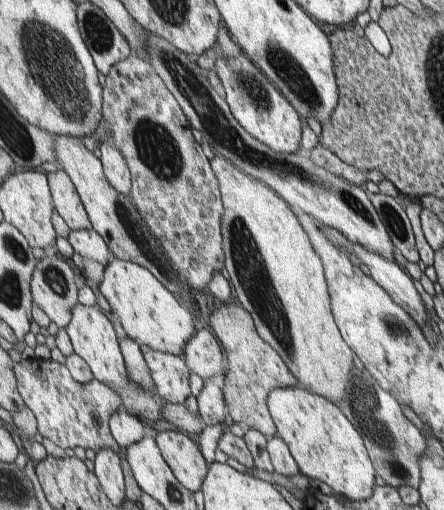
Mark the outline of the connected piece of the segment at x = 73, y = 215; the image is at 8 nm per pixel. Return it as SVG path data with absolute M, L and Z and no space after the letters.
M62 168L47 173L51 191L53 192L53 203L64 220L70 225L72 231L89 230L93 228L89 212L86 210L84 201L70 178L70 175Z

